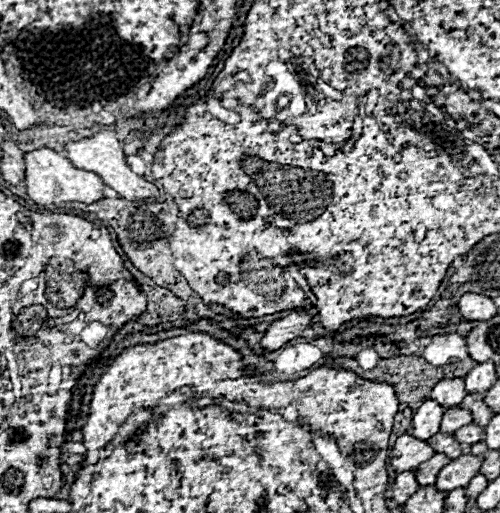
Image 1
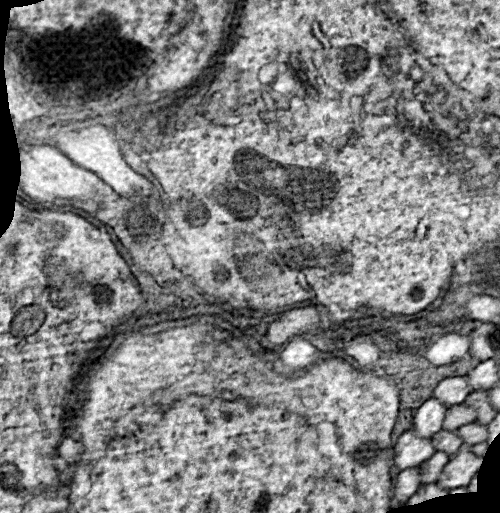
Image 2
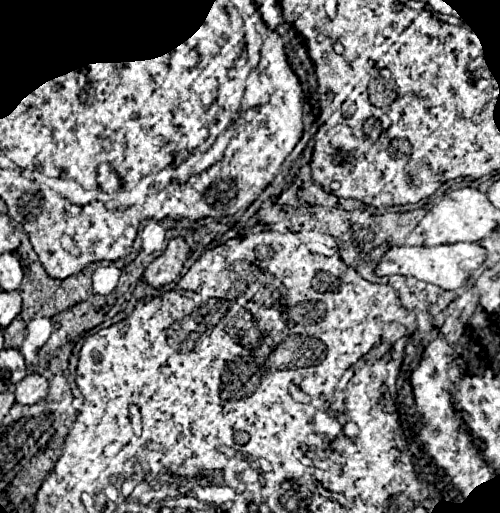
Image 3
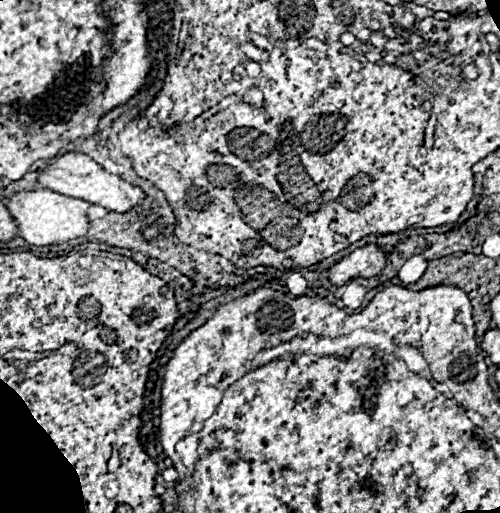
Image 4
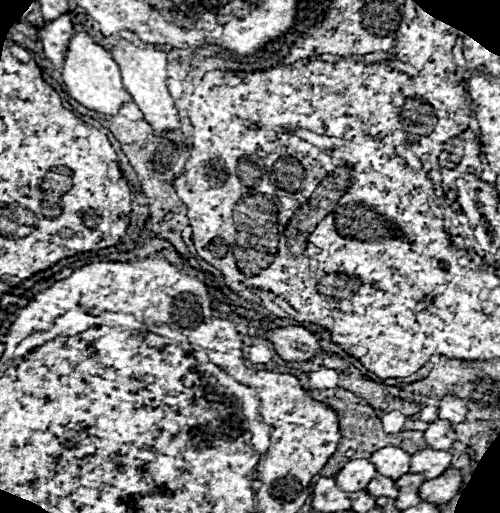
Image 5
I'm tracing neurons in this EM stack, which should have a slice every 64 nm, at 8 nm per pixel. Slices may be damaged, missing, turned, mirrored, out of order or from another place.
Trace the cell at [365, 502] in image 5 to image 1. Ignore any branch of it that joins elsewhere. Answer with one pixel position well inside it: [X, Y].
[445, 444]

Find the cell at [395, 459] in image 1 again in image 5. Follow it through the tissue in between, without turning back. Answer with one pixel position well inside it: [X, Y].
[327, 498]

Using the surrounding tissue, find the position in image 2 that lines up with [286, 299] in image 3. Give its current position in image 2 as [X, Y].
[233, 218]

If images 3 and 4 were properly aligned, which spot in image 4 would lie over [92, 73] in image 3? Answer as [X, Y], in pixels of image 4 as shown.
[359, 475]

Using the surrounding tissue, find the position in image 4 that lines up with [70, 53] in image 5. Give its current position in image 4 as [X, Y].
[5, 214]

